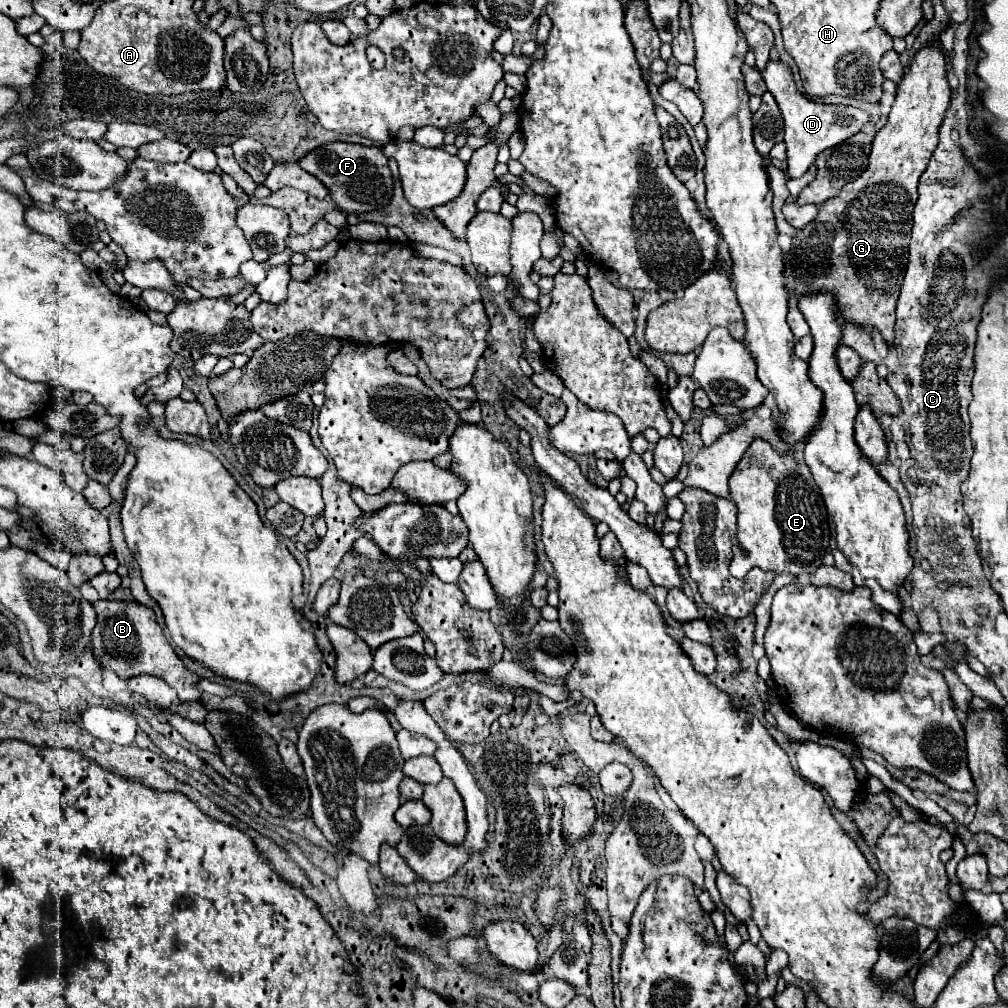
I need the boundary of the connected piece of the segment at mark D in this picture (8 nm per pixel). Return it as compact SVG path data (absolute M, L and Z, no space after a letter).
M768 60L766 68L762 70L762 78L764 78L768 90L772 92L772 96L776 98L778 108L784 118L784 130L786 130L784 142L788 148L786 164L788 164L788 176L792 176L792 178L800 178L822 150L848 140L848 136L854 136L870 122L870 114L860 108L818 104L818 102L802 96L794 84L790 68L780 60L778 62Z

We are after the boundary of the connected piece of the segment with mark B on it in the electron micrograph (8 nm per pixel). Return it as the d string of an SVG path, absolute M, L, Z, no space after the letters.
M98 600L94 604L94 610L98 624L92 630L92 646L96 660L104 668L114 670L120 678L132 678L138 674L158 676L168 682L168 686L178 690L180 702L200 698L200 692L194 686L200 678L192 674L176 656L174 648L162 634L162 628L158 626L152 608L142 606L136 600Z

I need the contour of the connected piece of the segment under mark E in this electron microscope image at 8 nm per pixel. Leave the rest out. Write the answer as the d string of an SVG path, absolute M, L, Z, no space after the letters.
M754 440L730 476L730 494L738 506L736 538L746 554L754 560L754 566L760 570L772 570L776 574L792 574L796 578L806 578L816 572L818 566L822 566L822 558L826 556L830 542L828 512L824 508L820 488L816 488L816 482L812 480L800 452L778 456L768 442Z

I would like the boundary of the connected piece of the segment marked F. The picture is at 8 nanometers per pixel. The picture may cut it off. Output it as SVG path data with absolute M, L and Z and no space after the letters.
M332 142L316 148L300 160L300 168L314 174L330 190L330 196L344 212L382 210L392 198L394 180L388 168L388 158L376 146L360 146L348 142Z

